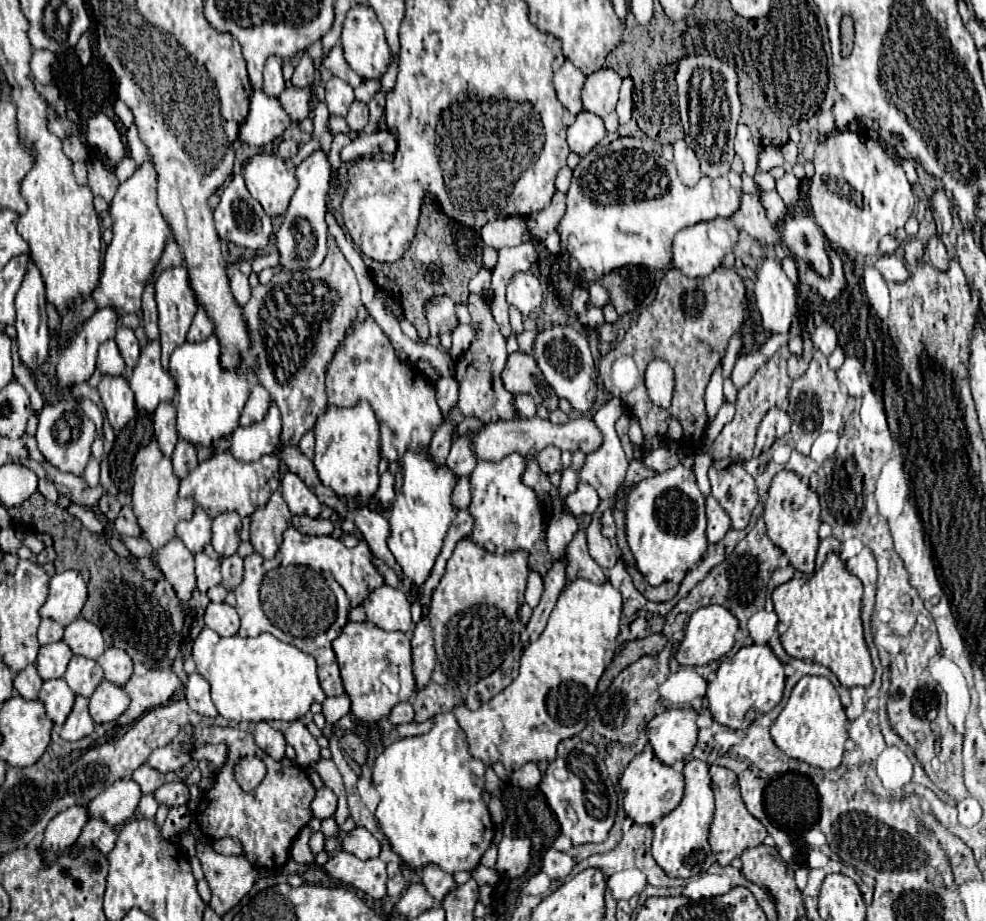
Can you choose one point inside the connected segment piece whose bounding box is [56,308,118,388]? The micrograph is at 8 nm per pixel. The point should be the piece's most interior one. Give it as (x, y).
(77, 363)

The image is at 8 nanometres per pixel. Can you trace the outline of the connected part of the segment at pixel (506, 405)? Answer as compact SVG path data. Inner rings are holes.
M478 294L468 296L468 310L472 316L472 328L474 328L474 340L470 348L456 360L454 366L454 378L460 386L460 402L458 408L464 416L496 416L496 418L516 418L516 402L514 394L508 392L502 384L502 370L506 364L506 338L502 336L486 298Z

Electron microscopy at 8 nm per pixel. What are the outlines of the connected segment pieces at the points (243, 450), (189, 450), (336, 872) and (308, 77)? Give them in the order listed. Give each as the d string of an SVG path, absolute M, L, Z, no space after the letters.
M272 402L268 414L262 422L256 422L246 428L236 428L230 438L230 454L240 462L254 462L276 450L280 438L280 410Z
M178 440L174 454L172 454L172 466L174 466L174 474L182 480L188 476L190 470L194 470L198 466L198 458L196 458L196 448L186 442L186 440Z
M338 850L334 856L328 858L326 864L318 866L316 862L312 862L310 868L322 868L330 876L346 882L348 886L364 892L374 900L386 896L386 864L380 858L358 860L354 854Z
M308 52L302 54L296 70L294 70L294 76L292 76L292 84L294 86L308 86L310 82L314 82L314 60L310 58Z

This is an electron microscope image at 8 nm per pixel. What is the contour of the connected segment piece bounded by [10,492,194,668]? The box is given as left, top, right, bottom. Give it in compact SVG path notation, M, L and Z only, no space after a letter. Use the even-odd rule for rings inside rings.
M34 492L22 506L12 508L10 514L20 528L26 526L26 530L48 532L52 536L56 548L56 570L76 570L82 574L82 578L88 584L88 600L80 616L102 628L106 646L126 650L134 664L160 664L162 668L172 666L174 658L180 652L180 642L188 636L194 616L190 608L184 608L184 604L178 602L176 596L170 596L164 590L164 580L160 580L158 584L148 582L138 570L134 570L134 566L128 560L120 558L106 546L102 534L86 530L78 518L70 516L64 508L48 502L40 492ZM50 520L52 524L48 524L46 528L46 522Z

